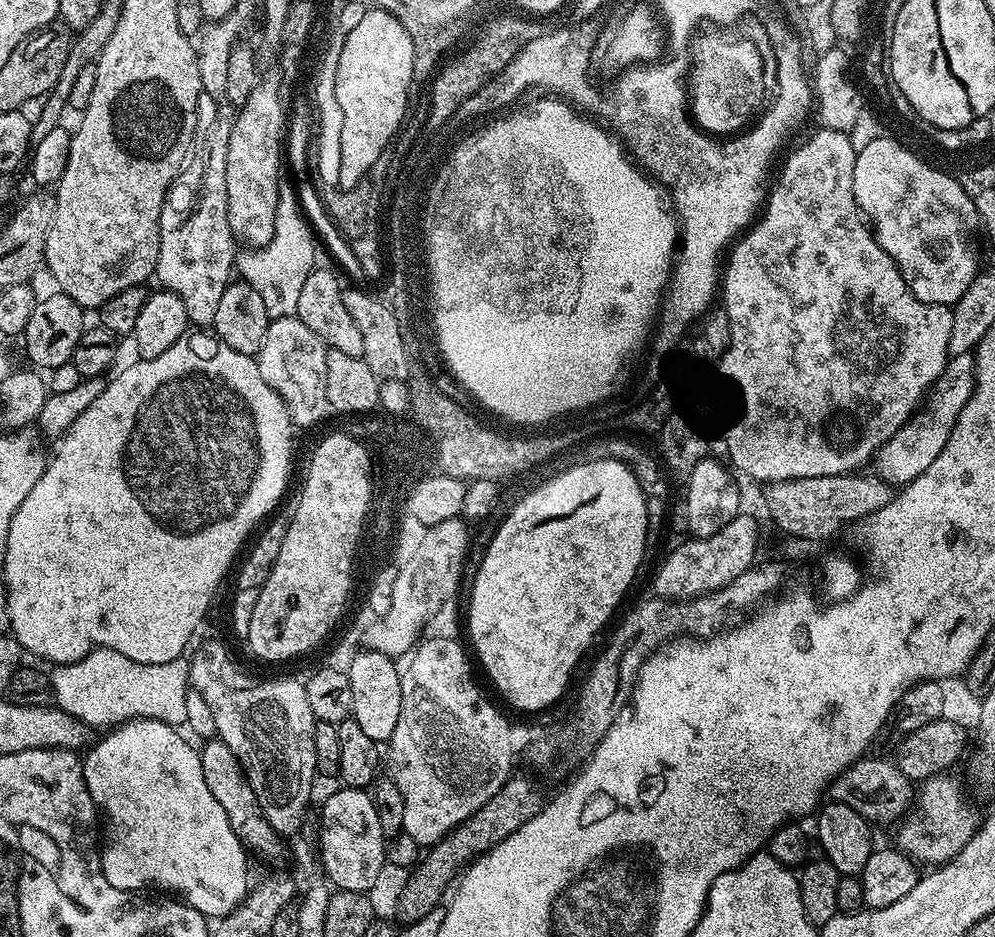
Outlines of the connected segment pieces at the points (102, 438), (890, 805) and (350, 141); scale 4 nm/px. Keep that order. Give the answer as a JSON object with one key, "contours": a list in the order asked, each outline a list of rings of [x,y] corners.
{"contours":[[[[192,330],[180,336],[166,354],[158,354],[158,358],[153,360],[137,359],[135,363],[122,369],[113,380],[109,379],[102,394],[98,394],[98,398],[94,398],[94,402],[90,402],[90,406],[86,406],[86,410],[82,410],[82,414],[78,414],[75,422],[62,433],[58,440],[60,445],[56,452],[54,448],[51,453],[42,478],[38,478],[38,482],[34,482],[34,490],[22,498],[10,522],[6,562],[2,566],[2,588],[8,594],[10,632],[25,653],[32,655],[33,652],[49,660],[52,666],[78,662],[95,648],[118,650],[118,654],[126,654],[126,658],[134,658],[134,662],[143,664],[181,659],[185,655],[184,647],[191,642],[196,627],[203,622],[216,596],[216,587],[223,582],[232,559],[234,564],[241,555],[244,539],[248,535],[251,537],[261,521],[285,499],[288,467],[292,464],[292,416],[284,405],[284,399],[262,378],[253,357],[230,350],[230,346],[211,331]]],[[[855,760],[845,772],[838,773],[828,786],[827,799],[833,804],[845,804],[850,810],[858,810],[862,818],[869,822],[877,820],[880,824],[899,821],[913,807],[913,781],[896,769],[895,763],[888,760]]],[[[369,7],[358,26],[346,38],[338,63],[336,94],[342,109],[341,165],[339,187],[347,190],[356,183],[368,164],[376,160],[384,140],[392,136],[400,108],[404,108],[404,88],[408,72],[414,70],[415,46],[398,18],[382,8]]]]}

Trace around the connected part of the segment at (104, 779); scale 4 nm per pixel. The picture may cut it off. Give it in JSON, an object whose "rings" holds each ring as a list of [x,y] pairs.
{"rings":[[[128,720],[87,749],[83,757],[86,786],[103,823],[104,820],[108,823],[108,837],[105,840],[103,837],[100,854],[102,874],[118,890],[140,892],[148,890],[144,888],[165,888],[168,891],[165,893],[175,894],[203,916],[223,918],[239,907],[250,891],[250,856],[234,834],[226,810],[218,806],[206,786],[199,751],[192,749],[193,741],[187,735],[179,736],[176,732],[179,731],[166,722]]]}

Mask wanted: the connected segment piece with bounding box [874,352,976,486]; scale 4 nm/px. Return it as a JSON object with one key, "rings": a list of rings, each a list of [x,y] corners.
{"rings":[[[967,352],[951,357],[919,411],[907,424],[903,424],[876,453],[875,475],[885,480],[889,486],[903,486],[909,484],[914,478],[918,478],[918,474],[930,470],[934,458],[942,454],[942,446],[946,446],[958,422],[958,414],[962,414],[962,406],[966,406],[974,389],[976,389],[976,362],[973,353]]]}

